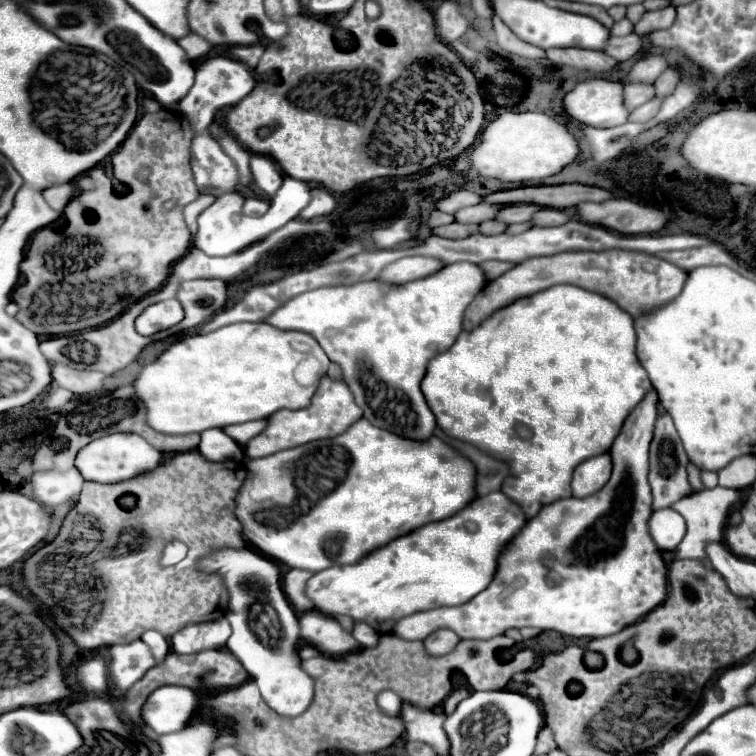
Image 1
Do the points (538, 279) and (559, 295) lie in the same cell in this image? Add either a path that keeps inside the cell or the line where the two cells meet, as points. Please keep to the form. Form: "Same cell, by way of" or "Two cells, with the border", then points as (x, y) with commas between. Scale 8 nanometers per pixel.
Two cells, with the border (509, 306), (520, 298), (532, 297), (534, 294), (542, 292), (542, 290), (547, 290), (552, 286), (560, 284), (574, 285), (599, 294)

